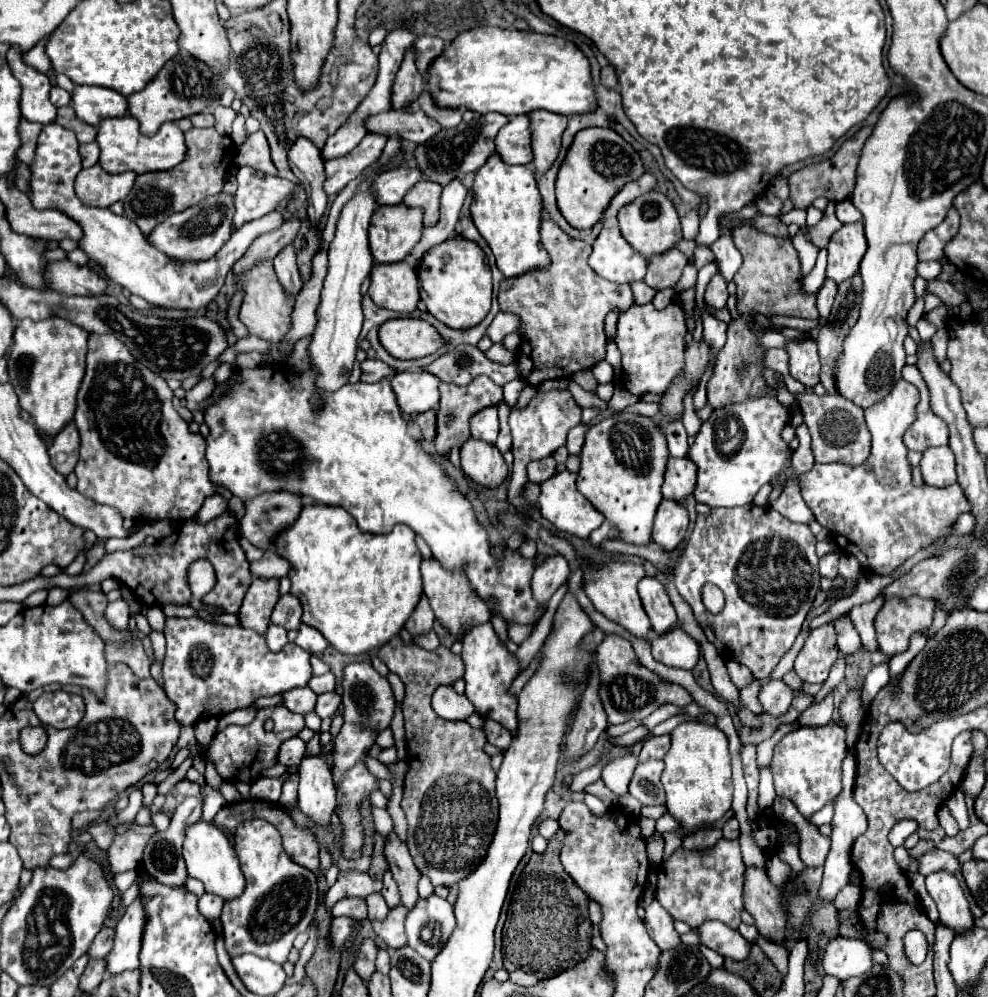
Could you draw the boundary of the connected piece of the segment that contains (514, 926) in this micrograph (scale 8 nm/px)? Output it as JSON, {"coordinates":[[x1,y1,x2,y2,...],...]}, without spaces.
{"coordinates":[[558,830,542,854,532,854,524,866,516,890,510,900,508,918,502,934,504,968,508,972,524,970,534,972,540,980,556,976,566,968,582,962,592,946,592,922,588,920,590,898,586,892,570,880,560,864,560,846,566,838,566,830]]}

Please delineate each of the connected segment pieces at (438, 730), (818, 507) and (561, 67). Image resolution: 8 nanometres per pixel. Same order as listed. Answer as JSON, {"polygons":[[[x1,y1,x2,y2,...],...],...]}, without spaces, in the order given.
{"polygons":[[[400,636,396,640,392,638,386,646,382,646,378,650,378,658,390,668,390,672,398,674,406,686,402,712,406,722,406,762,410,766,404,778,402,810,408,818,410,856,424,858,424,874,428,874,434,886,442,884,448,888,456,888,456,884,464,880,470,872,474,872,482,858,486,858,486,848,490,848,490,840,494,838,494,826,498,824,498,800,494,796,496,774,490,766,490,756,484,752,484,746,488,744,486,734,480,728,472,728,468,722,452,722,440,718,430,704,434,688,442,684,454,684,458,678,464,676,462,658,452,654,450,648,444,646,432,652,416,646,414,642,404,646]],[[900,380,892,392,878,404,864,410,868,430,872,434,872,454,862,466,844,466,844,464,814,464,814,468,800,476,802,486,802,498,812,510,816,522,824,528,828,528,840,546,842,552,854,554,858,560,862,560,868,566,862,566,864,570,870,570,874,574,886,576,892,570,896,570,904,560,914,556,920,548,930,546,936,538,946,534,958,514,970,512,970,504,958,484,952,484,948,488,932,488,912,486,910,466,906,460,908,448,902,442,902,434,906,428,914,422,914,408,918,404,918,390,906,380]],[[480,26,468,32,458,34,458,40,454,40,440,58,436,58,430,66,430,78,428,78,428,88,432,90,434,100,444,106,444,108,468,108,472,112,478,114,488,114,488,112,500,112,506,116,518,116,518,114,528,114,532,110,548,110,554,114,562,114,562,116,572,116,572,114,586,114,586,112,594,112,598,110,598,96,596,96,596,88,594,88,594,80,592,80,592,72,590,72,590,62,584,56,584,52,570,40,558,38,558,36,550,36,550,34,538,34,532,30,504,30,504,28,494,28,494,26]]]}

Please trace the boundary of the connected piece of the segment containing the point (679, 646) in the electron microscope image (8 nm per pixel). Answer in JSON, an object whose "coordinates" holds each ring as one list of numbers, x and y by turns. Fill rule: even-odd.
{"coordinates":[[676,628,652,640,652,656,666,666,692,670,698,662,700,646,682,628]]}

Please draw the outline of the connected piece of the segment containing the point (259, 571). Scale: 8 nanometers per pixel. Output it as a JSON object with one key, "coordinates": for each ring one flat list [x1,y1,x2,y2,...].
{"coordinates":[[268,552,258,562,250,564,250,572,258,578,284,578,290,572,290,564,286,564,276,552]]}

